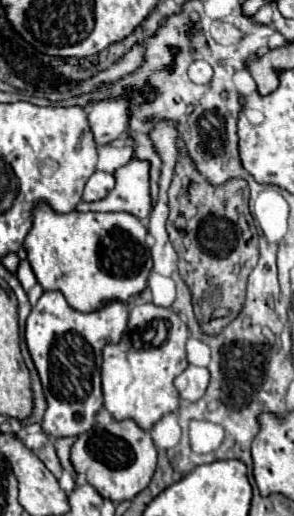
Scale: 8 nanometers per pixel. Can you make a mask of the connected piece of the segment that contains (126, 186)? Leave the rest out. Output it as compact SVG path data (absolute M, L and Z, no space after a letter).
M132 159L116 173L116 187L108 197L96 203L80 202L76 208L82 212L132 213L138 219L146 219L152 211L150 205L150 187L148 187L148 163Z

